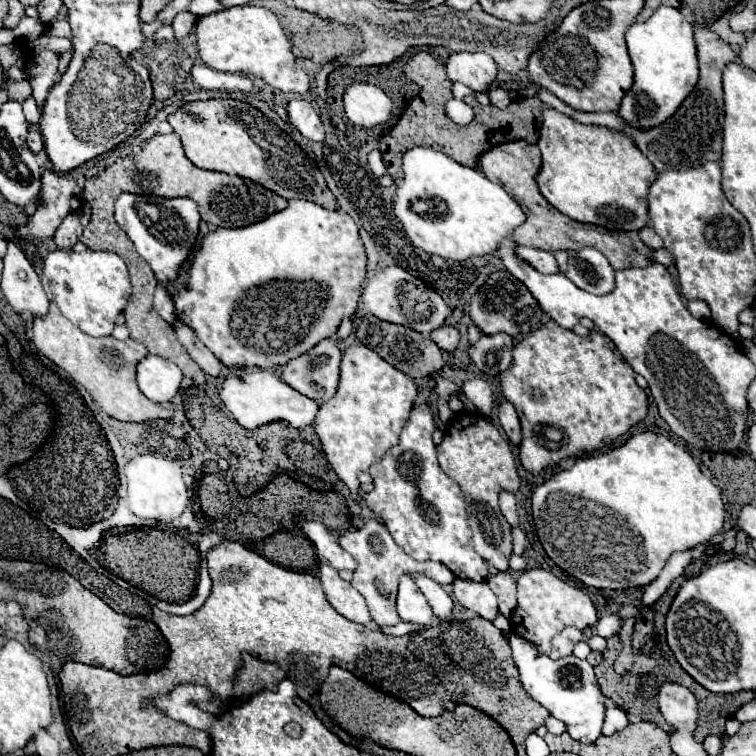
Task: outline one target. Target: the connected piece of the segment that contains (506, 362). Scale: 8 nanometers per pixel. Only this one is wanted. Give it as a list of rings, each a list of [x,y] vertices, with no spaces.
[[[507,333],[481,335],[477,343],[469,345],[469,359],[477,365],[485,375],[501,375],[511,365],[513,337]]]

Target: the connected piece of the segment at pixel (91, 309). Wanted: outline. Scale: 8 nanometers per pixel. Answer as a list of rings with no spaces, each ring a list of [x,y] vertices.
[[[61,249],[51,251],[45,257],[41,281],[47,297],[55,301],[59,311],[73,325],[77,325],[81,331],[93,337],[111,335],[115,319],[125,309],[125,303],[131,295],[129,273],[123,259],[107,251],[91,251],[91,249],[85,249],[81,253]]]

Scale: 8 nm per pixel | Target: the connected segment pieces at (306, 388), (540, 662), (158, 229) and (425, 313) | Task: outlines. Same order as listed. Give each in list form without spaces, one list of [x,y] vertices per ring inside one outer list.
[[[325,339],[305,355],[289,361],[283,367],[281,379],[301,395],[323,405],[337,391],[339,363],[339,345],[333,339]]]
[[[515,633],[509,635],[509,645],[513,649],[513,661],[519,669],[521,683],[525,691],[541,703],[555,719],[567,725],[567,733],[581,743],[593,743],[601,735],[601,727],[605,721],[605,695],[599,689],[593,665],[585,659],[577,659],[575,655],[563,659],[549,659],[547,655],[537,655],[533,643],[517,637]]]
[[[121,193],[115,201],[115,219],[117,225],[129,235],[129,239],[135,243],[137,253],[151,265],[161,285],[157,285],[153,309],[167,321],[175,321],[175,309],[171,295],[165,289],[167,281],[173,281],[177,277],[179,265],[189,255],[195,237],[199,233],[199,211],[197,205],[191,199],[165,199],[165,197],[149,197],[149,195],[133,195],[133,193]]]
[[[387,267],[375,273],[371,279],[367,279],[363,289],[363,309],[379,317],[381,321],[399,323],[419,333],[431,333],[433,329],[441,327],[447,315],[451,313],[451,309],[447,307],[447,303],[441,299],[437,291],[433,291],[421,279],[413,277],[401,267]]]

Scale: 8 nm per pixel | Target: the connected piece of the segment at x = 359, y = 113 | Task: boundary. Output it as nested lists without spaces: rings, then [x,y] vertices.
[[[353,83],[347,87],[345,95],[345,115],[349,121],[361,128],[371,129],[386,123],[391,116],[391,99],[375,85]]]

